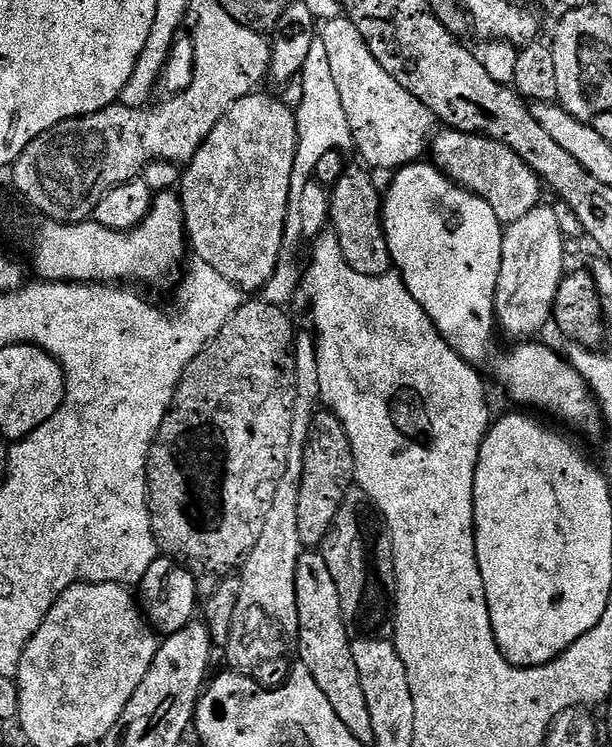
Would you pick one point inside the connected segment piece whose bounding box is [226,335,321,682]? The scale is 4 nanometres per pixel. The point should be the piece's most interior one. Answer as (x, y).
(265, 631)

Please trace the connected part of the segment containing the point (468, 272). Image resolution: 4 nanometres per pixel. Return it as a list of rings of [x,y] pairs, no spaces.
[[[417,162],[407,164],[406,167],[399,169],[391,177],[392,185],[382,200],[382,211],[384,213],[384,233],[388,249],[392,255],[392,262],[395,271],[402,277],[408,292],[422,306],[422,310],[432,319],[432,325],[440,332],[442,339],[458,353],[461,358],[467,360],[473,366],[481,366],[492,356],[492,339],[498,336],[498,325],[496,323],[496,287],[498,286],[498,274],[502,270],[502,242],[504,241],[504,228],[496,211],[490,206],[490,202],[483,200],[478,194],[468,191],[467,188],[461,188],[455,184],[450,177],[445,176],[435,163]]]

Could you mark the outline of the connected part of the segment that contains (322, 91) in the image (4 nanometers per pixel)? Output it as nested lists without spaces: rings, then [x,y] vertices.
[[[317,38],[314,46],[310,46],[310,55],[306,57],[306,66],[300,71],[300,105],[295,105],[296,129],[298,130],[298,150],[294,154],[294,174],[290,174],[290,203],[284,231],[284,246],[288,249],[280,255],[276,273],[262,290],[265,301],[272,304],[288,306],[302,284],[302,268],[296,265],[296,256],[292,248],[302,244],[304,240],[301,209],[301,197],[309,181],[315,177],[316,167],[324,154],[351,149],[352,131],[350,122],[346,122],[346,109],[342,106],[342,94],[338,94],[338,85],[334,82],[334,73],[330,70],[330,54],[326,54],[326,42]]]

